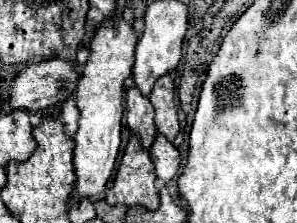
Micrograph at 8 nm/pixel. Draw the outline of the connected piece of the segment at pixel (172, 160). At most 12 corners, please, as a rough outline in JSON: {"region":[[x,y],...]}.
{"region":[[164,135],[150,147],[156,177],[178,175],[180,153]]}

